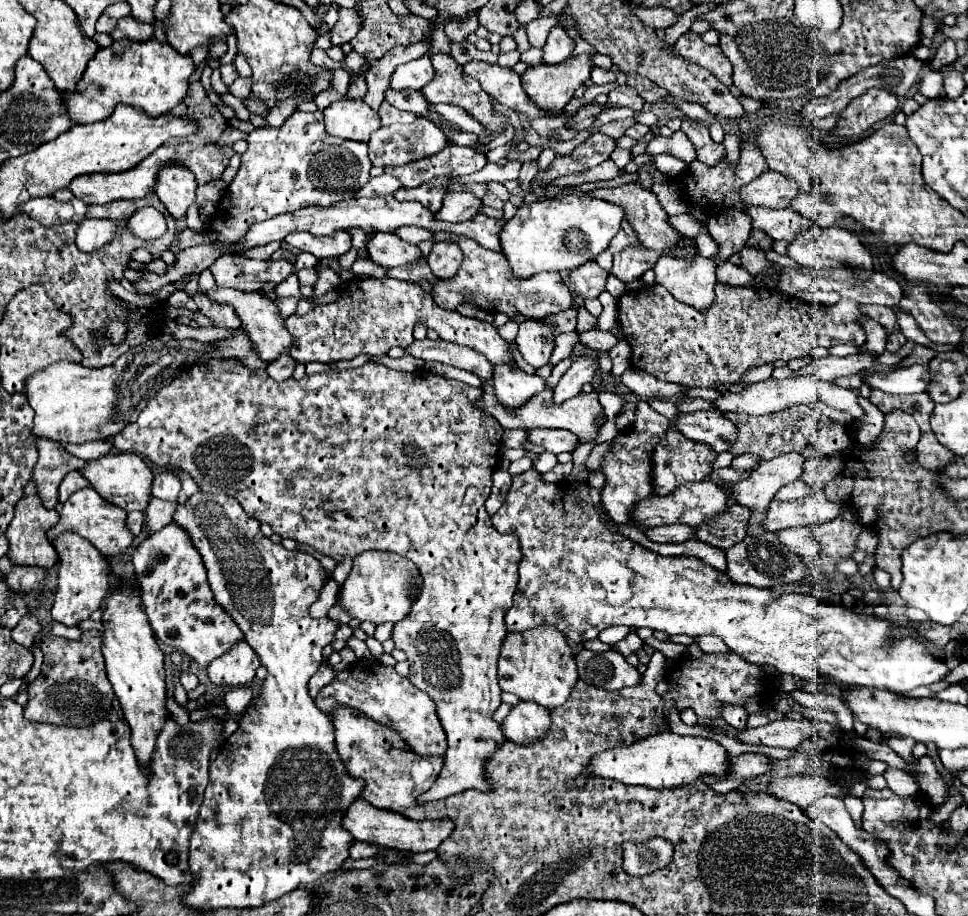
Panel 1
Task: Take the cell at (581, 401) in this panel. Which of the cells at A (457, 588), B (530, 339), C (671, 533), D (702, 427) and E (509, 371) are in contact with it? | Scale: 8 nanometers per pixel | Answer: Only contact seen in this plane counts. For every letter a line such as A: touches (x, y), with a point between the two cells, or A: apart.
A: touches (486, 412)
B: apart
C: apart
D: apart
E: touches (506, 405)

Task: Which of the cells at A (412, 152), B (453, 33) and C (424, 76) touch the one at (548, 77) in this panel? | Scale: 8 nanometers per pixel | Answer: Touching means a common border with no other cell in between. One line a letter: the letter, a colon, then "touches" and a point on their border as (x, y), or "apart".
A: apart
B: apart
C: apart

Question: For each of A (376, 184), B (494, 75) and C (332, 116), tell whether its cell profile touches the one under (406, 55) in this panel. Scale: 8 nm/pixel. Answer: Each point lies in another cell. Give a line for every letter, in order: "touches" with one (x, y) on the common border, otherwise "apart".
A: apart
B: apart
C: touches (369, 106)

